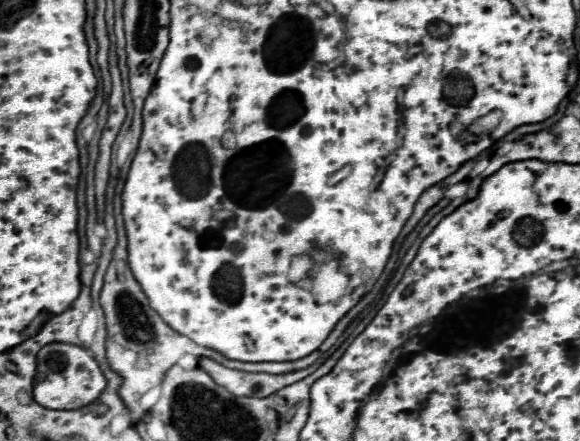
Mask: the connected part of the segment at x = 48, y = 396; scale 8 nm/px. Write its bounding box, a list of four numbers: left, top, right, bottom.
[34,342,106,410]

